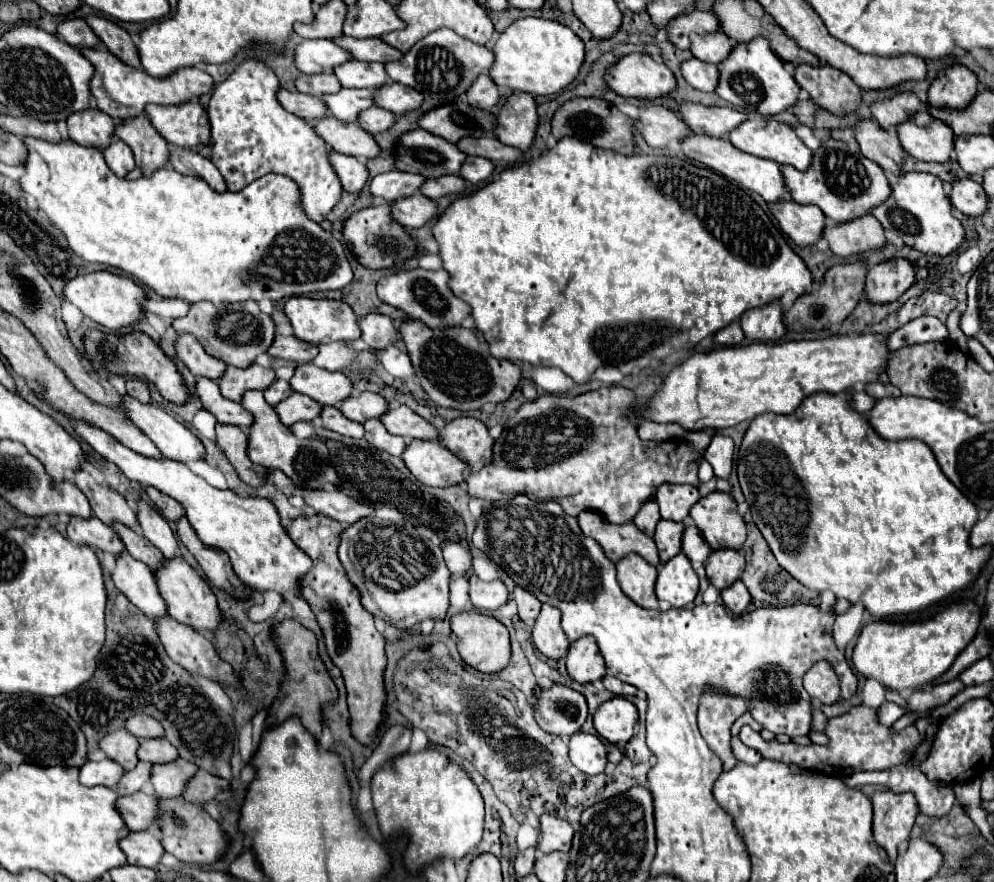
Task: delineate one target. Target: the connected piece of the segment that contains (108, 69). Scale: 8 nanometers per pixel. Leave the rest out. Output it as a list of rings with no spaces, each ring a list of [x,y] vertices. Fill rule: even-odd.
[[[84,49],[82,55],[94,65],[98,79],[102,81],[102,89],[108,95],[110,107],[102,109],[114,119],[134,119],[144,113],[146,105],[156,103],[156,105],[182,105],[192,101],[194,97],[202,97],[214,89],[214,79],[202,71],[202,69],[180,69],[176,75],[168,79],[156,79],[142,69],[134,69],[130,65],[124,65],[118,57],[108,53],[108,49]]]

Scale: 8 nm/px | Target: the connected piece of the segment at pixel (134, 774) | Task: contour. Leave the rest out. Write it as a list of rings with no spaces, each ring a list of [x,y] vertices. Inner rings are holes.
[[[140,761],[132,771],[126,771],[124,777],[118,781],[116,785],[116,793],[118,795],[132,795],[136,791],[140,791],[152,777],[152,765]]]

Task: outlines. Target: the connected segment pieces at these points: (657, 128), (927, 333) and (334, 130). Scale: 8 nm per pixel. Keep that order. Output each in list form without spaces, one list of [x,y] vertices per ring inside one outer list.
[[[652,103],[640,109],[640,123],[642,135],[650,147],[666,147],[672,139],[684,141],[684,137],[692,135],[680,115]]]
[[[921,316],[912,319],[910,323],[896,329],[892,335],[888,335],[888,345],[892,351],[898,351],[906,345],[916,343],[928,343],[928,341],[944,341],[949,337],[949,332],[944,323],[933,316]]]
[[[324,117],[314,123],[314,129],[338,153],[362,157],[364,161],[380,155],[380,145],[376,139],[356,123],[342,123],[336,117]]]

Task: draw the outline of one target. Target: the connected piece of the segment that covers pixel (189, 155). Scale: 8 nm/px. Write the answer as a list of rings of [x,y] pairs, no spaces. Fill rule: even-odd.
[[[170,147],[170,165],[182,173],[182,175],[194,175],[204,179],[214,191],[224,193],[226,185],[224,185],[224,177],[220,175],[220,171],[214,167],[214,163],[206,157],[202,157],[200,153],[192,151],[192,149],[180,149],[180,147]]]

